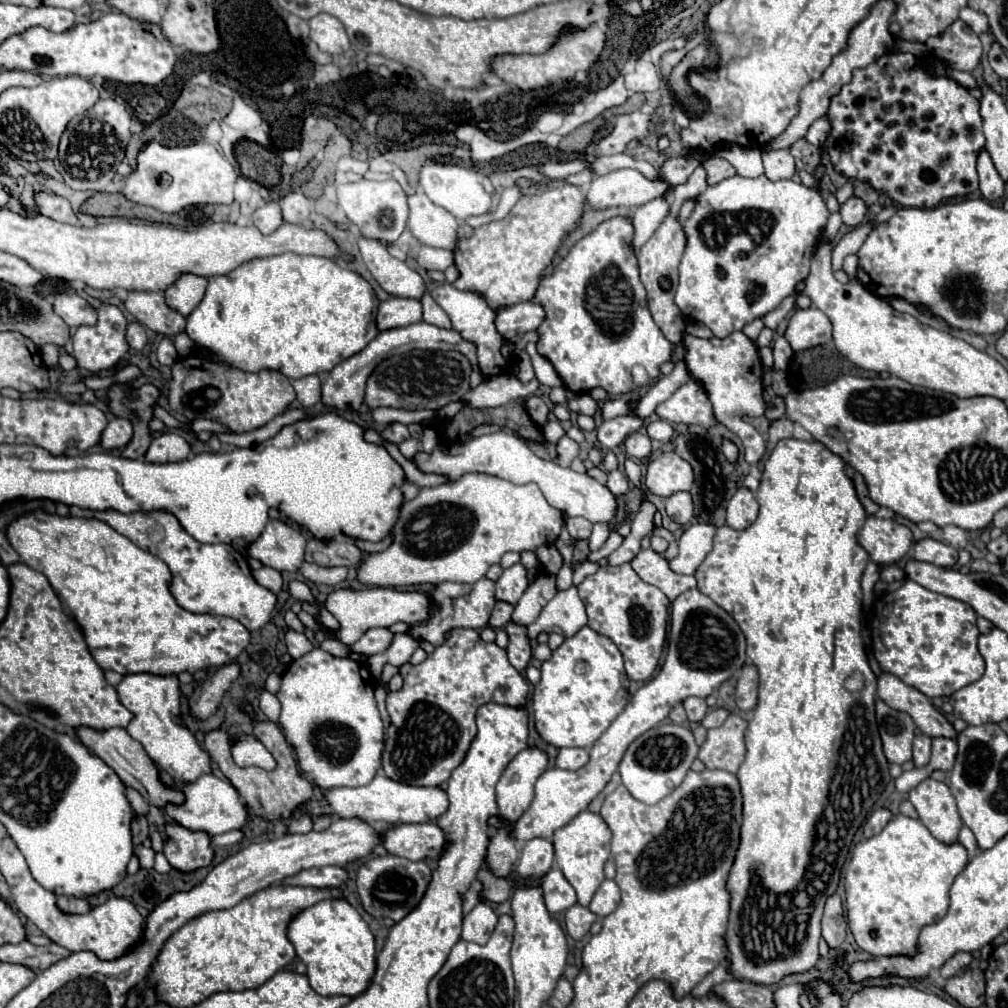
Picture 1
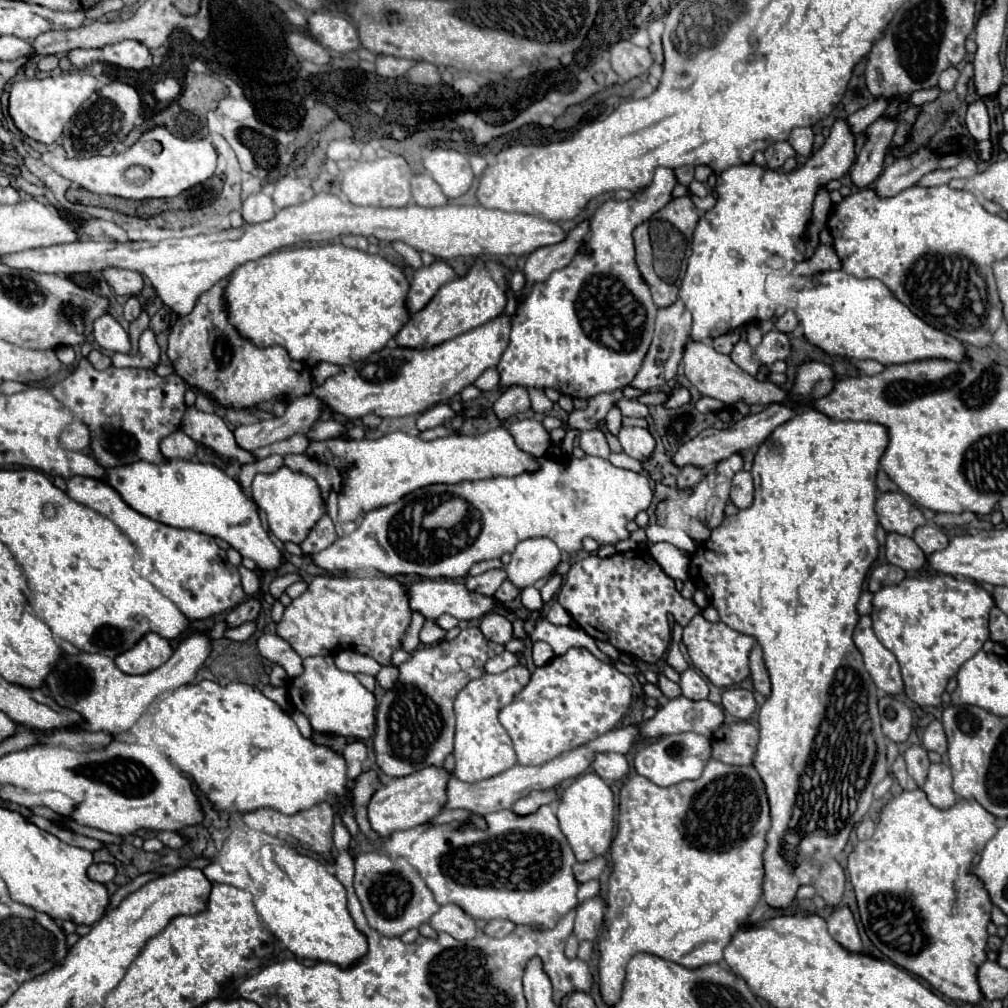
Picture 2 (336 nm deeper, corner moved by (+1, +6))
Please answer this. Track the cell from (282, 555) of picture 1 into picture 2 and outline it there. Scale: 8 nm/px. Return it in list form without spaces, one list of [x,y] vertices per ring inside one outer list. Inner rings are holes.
[[[279,467],[275,473],[257,473],[251,489],[253,501],[267,513],[269,529],[283,543],[301,543],[311,531],[311,527],[317,523],[317,519],[327,513],[327,503],[321,495],[321,489],[317,487],[317,481],[309,479],[309,475],[305,473],[291,471],[289,467]]]

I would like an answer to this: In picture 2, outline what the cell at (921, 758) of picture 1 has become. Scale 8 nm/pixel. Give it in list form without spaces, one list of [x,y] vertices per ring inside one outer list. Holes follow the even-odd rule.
[[[913,745],[905,751],[905,763],[907,763],[907,771],[909,775],[915,779],[915,783],[921,787],[927,779],[927,771],[929,771],[929,757],[927,751],[921,745]]]

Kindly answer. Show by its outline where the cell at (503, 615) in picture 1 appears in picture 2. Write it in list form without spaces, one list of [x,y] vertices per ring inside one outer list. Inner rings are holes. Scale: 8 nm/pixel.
[[[505,579],[503,585],[501,585],[501,587],[497,589],[497,593],[495,593],[495,599],[501,601],[501,603],[509,603],[509,601],[513,601],[515,597],[519,597],[519,587],[515,587],[509,579]]]

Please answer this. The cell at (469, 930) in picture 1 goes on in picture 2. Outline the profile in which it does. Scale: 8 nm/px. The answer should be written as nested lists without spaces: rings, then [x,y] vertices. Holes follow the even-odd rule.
[[[449,903],[439,907],[439,911],[429,919],[429,925],[439,933],[449,933],[455,939],[473,939],[477,935],[477,923],[457,905]]]

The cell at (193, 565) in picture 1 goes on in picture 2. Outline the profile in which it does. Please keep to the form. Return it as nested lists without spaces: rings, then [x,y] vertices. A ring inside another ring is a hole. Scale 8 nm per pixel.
[[[71,477],[67,481],[67,495],[73,501],[91,507],[99,515],[111,519],[131,539],[131,543],[139,549],[133,561],[133,569],[151,581],[167,599],[171,599],[189,621],[219,615],[245,599],[237,567],[227,561],[225,551],[215,543],[213,537],[191,529],[169,527],[137,513],[109,483],[101,479]]]

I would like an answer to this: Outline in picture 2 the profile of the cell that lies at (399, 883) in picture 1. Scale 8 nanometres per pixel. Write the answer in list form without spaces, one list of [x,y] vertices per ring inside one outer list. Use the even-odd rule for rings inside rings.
[[[361,853],[355,857],[355,893],[363,905],[363,913],[371,929],[385,937],[401,937],[405,931],[429,921],[439,909],[433,893],[407,859],[391,859],[385,853]]]

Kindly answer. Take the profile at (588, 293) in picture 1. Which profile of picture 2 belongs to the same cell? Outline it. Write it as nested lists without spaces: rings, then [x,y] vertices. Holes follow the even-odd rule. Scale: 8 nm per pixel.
[[[659,167],[651,185],[635,193],[635,197],[627,201],[605,201],[595,217],[591,219],[591,239],[587,241],[587,249],[591,255],[579,253],[567,267],[551,273],[549,279],[535,283],[531,295],[527,295],[525,303],[519,307],[513,319],[509,347],[505,349],[497,371],[499,371],[499,385],[511,387],[537,387],[547,389],[553,387],[561,395],[589,399],[605,391],[615,391],[627,387],[633,377],[637,375],[643,357],[651,345],[653,325],[657,307],[651,299],[649,287],[643,281],[637,265],[635,265],[635,249],[633,249],[633,229],[643,221],[651,219],[661,207],[665,207],[673,197],[673,187],[677,185],[677,177],[673,169]]]

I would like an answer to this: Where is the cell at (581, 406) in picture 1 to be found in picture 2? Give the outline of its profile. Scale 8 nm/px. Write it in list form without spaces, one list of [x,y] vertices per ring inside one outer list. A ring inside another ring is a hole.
[[[621,399],[615,405],[625,417],[647,417],[647,407],[641,405],[637,399]]]

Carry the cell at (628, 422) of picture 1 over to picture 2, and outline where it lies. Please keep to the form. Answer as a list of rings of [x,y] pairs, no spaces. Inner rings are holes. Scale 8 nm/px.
[[[591,429],[591,431],[583,431],[579,435],[579,445],[581,449],[587,453],[587,455],[595,455],[595,457],[601,457],[601,459],[607,459],[609,457],[609,445],[607,445],[607,439],[605,435],[599,431],[599,429]]]

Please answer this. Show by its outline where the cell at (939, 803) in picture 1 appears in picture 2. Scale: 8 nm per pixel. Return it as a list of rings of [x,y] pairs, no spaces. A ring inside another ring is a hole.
[[[933,763],[929,767],[929,777],[923,785],[923,791],[927,793],[929,801],[939,809],[955,805],[957,795],[951,787],[951,769],[947,763]]]

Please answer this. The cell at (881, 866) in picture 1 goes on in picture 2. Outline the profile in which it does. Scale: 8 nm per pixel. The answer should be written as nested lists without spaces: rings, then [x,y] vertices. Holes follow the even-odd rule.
[[[923,789],[903,791],[881,809],[873,837],[857,843],[847,863],[861,923],[873,945],[893,963],[925,979],[945,997],[973,1005],[983,1001],[977,969],[987,961],[987,925],[991,921],[993,903],[971,867],[973,857],[979,855],[985,843],[997,833],[995,821],[997,817],[985,811],[975,799],[959,799],[949,809],[937,809],[929,803]]]

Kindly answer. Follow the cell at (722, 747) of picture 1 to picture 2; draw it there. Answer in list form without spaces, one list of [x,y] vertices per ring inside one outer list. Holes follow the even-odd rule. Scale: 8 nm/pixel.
[[[727,723],[713,735],[713,759],[727,765],[751,765],[759,731],[751,723]]]

